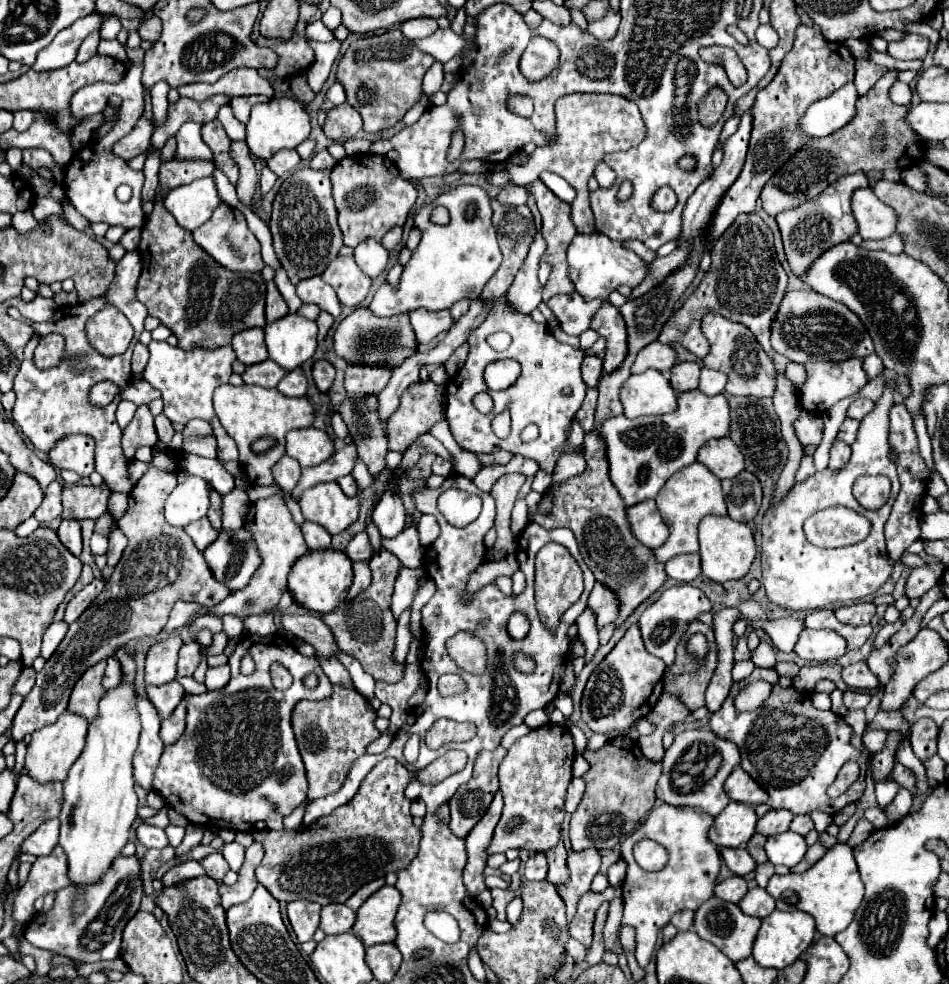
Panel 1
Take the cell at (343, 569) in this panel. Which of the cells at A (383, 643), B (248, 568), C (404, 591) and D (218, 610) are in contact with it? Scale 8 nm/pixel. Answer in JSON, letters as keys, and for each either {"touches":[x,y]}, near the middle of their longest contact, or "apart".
{"A":{"touches":[333,610]},"B":"apart","C":"apart","D":{"touches":[291,569]}}

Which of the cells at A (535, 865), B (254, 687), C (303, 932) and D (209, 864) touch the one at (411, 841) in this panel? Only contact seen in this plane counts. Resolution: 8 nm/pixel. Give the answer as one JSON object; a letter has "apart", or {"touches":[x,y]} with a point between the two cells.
{"A":"apart","B":{"touches":[268,829]},"C":{"touches":[307,900]},"D":"apart"}

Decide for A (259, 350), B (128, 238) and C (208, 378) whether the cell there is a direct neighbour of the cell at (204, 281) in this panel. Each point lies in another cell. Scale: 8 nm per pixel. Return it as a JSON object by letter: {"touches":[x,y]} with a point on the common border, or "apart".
{"A":{"touches":[244,330]},"B":{"touches":[139,239]},"C":{"touches":[202,349]}}

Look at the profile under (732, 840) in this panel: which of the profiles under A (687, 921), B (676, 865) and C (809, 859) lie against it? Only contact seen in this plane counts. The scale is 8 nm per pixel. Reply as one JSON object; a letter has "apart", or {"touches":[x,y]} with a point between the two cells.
{"A":"apart","B":{"touches":[709,837]},"C":"apart"}

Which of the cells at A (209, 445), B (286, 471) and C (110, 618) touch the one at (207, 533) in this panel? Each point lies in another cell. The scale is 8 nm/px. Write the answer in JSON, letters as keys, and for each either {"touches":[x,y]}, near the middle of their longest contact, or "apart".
{"A":"apart","B":"apart","C":{"touches":[192,540]}}

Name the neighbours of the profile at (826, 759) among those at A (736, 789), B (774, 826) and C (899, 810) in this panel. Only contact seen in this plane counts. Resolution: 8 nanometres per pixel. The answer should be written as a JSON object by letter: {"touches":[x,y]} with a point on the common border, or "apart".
{"A":{"touches":[755,782]},"B":{"touches":[785,808]},"C":"apart"}

